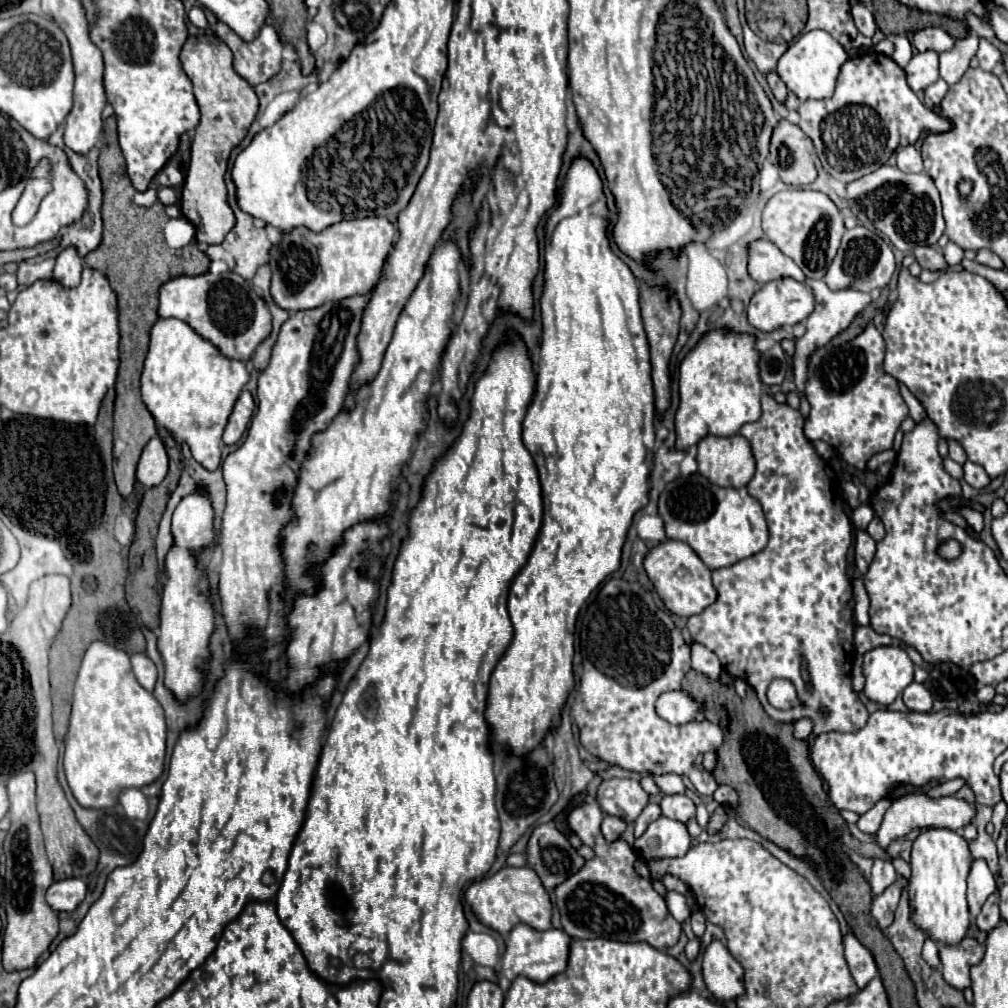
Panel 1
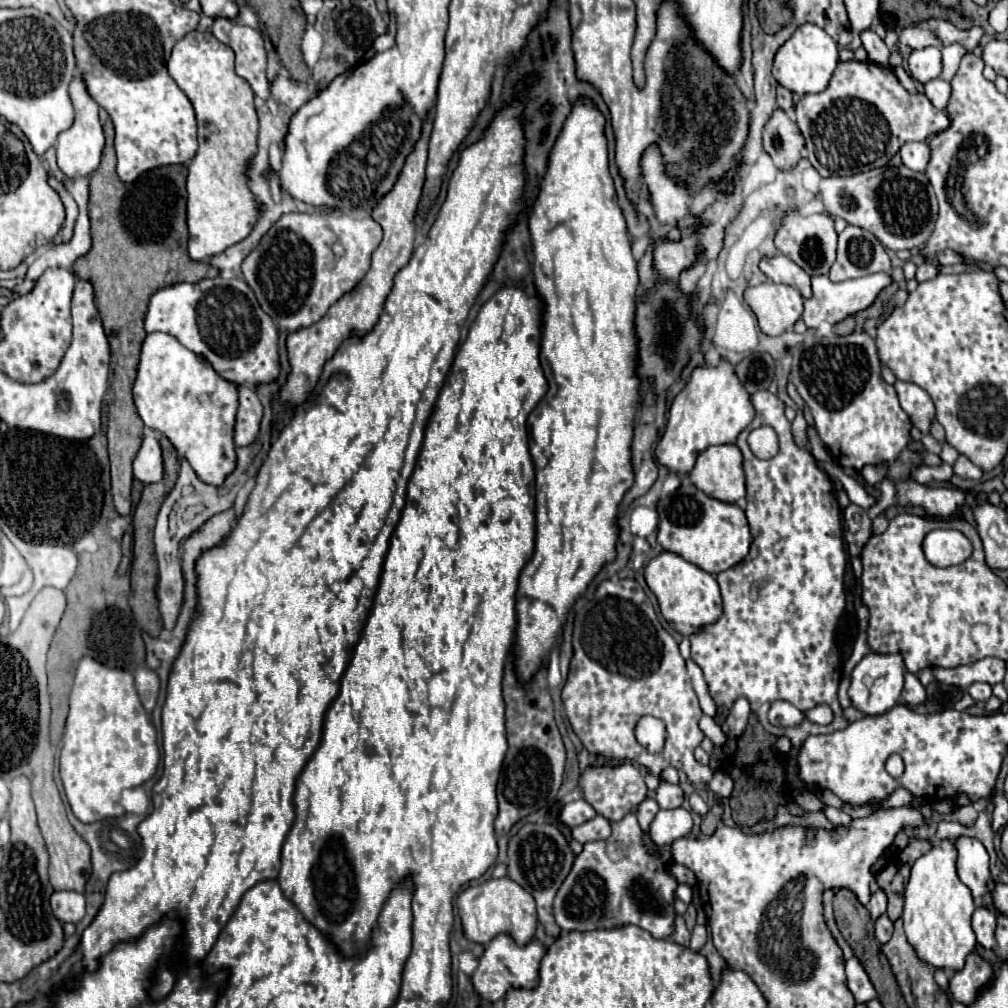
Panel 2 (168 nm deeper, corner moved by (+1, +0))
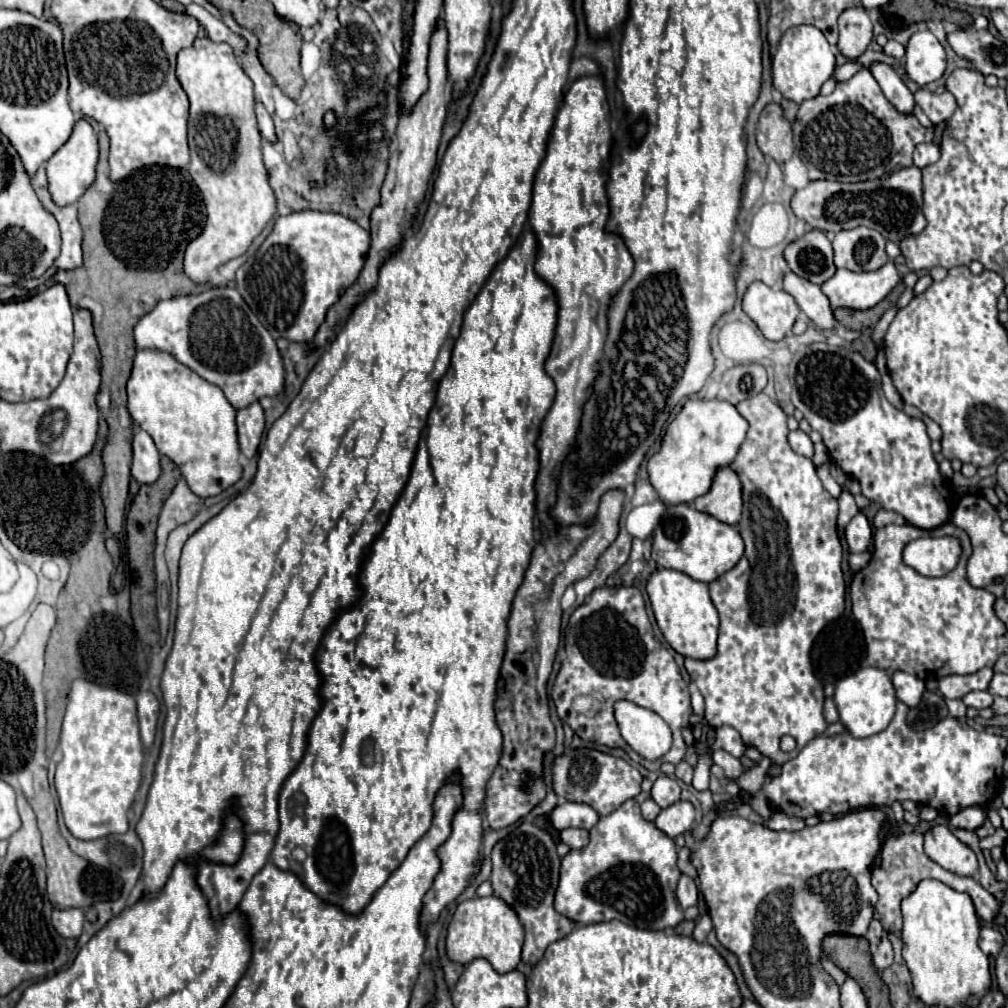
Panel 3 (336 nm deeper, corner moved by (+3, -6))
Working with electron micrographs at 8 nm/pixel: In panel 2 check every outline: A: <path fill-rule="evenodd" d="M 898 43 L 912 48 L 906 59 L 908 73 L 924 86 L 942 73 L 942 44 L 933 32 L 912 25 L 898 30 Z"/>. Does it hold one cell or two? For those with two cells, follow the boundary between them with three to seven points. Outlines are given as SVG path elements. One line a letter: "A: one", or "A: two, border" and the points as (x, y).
A: two, border (913, 49), (931, 44), (936, 45), (940, 49)

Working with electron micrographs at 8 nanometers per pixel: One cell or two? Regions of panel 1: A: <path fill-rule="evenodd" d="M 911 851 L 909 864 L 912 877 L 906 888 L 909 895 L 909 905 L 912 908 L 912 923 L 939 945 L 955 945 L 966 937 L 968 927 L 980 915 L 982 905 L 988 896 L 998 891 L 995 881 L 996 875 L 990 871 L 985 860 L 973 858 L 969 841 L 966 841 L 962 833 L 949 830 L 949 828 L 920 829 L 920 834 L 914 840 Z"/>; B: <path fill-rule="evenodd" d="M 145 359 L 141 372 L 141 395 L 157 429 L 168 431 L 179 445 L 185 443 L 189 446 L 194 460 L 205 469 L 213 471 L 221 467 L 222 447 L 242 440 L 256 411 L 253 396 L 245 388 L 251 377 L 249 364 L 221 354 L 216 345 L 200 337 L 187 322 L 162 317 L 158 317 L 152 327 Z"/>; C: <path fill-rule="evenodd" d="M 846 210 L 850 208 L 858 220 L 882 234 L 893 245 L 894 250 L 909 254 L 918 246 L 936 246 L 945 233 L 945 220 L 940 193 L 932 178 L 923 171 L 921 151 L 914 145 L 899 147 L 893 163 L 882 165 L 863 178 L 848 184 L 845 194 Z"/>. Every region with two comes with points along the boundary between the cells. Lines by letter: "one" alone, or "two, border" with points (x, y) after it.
A: two, border (974, 859), (971, 862), (966, 878), (966, 901), (969, 916), (972, 920)
B: two, border (244, 386), (236, 398), (221, 435), (221, 439), (225, 444)
C: two, border (892, 163), (907, 172), (922, 171)

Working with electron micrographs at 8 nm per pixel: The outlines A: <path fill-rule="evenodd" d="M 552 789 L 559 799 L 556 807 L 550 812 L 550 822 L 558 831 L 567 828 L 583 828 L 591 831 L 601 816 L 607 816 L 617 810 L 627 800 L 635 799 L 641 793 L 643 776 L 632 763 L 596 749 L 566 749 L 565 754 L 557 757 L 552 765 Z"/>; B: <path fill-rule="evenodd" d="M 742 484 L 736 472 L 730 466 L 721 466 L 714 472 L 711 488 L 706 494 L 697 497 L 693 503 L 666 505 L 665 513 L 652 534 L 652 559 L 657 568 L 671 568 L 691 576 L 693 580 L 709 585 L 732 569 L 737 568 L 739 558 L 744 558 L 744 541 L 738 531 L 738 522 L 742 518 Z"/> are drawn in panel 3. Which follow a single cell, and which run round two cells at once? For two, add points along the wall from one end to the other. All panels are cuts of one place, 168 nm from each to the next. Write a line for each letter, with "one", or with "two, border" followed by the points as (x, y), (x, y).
A: two, border (559, 801), (563, 799), (586, 803), (600, 816)
B: two, border (692, 503), (695, 508), (707, 511), (714, 517), (736, 526)

